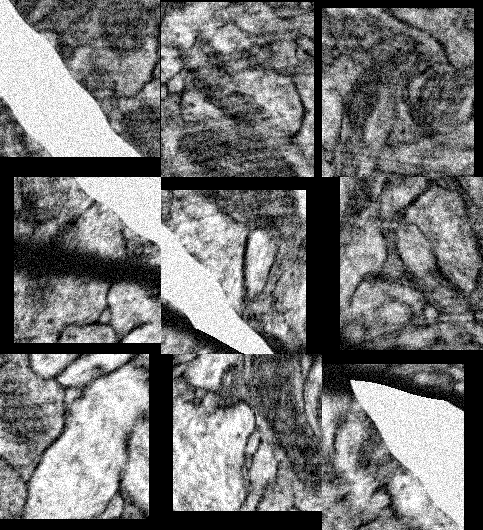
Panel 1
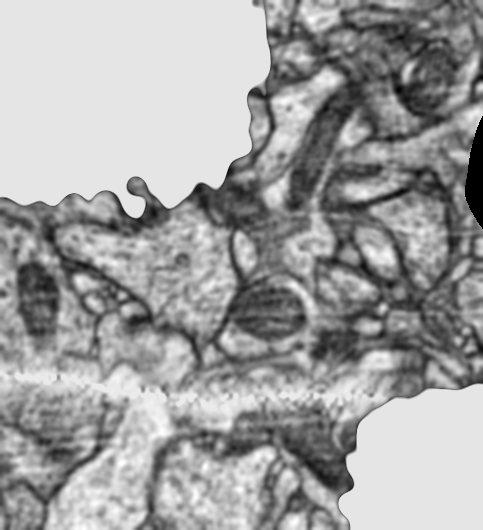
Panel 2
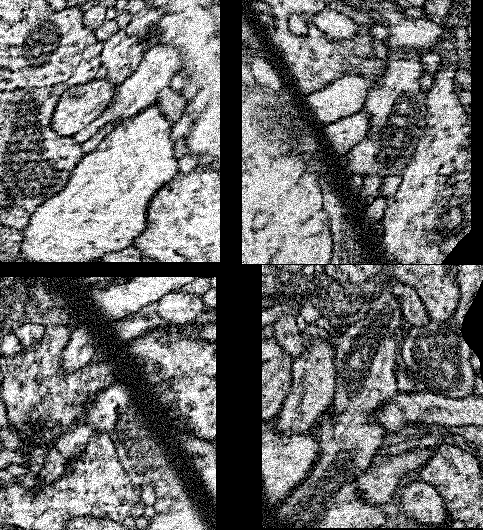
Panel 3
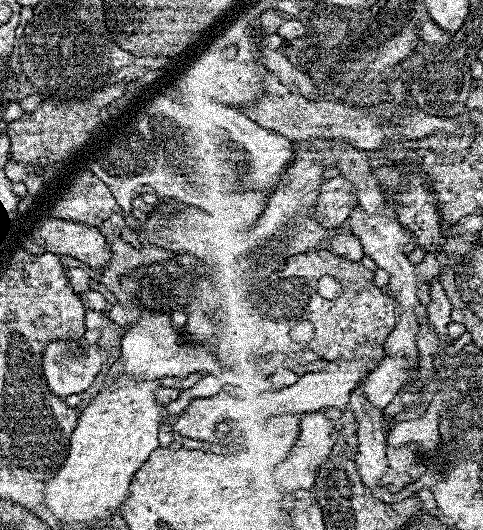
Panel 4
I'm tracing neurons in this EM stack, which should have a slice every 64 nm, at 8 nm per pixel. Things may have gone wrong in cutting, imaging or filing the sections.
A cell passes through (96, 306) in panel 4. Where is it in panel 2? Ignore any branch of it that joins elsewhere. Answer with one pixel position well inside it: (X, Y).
(91, 302)

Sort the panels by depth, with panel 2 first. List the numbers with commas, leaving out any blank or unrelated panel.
2, 1, 3, 4

